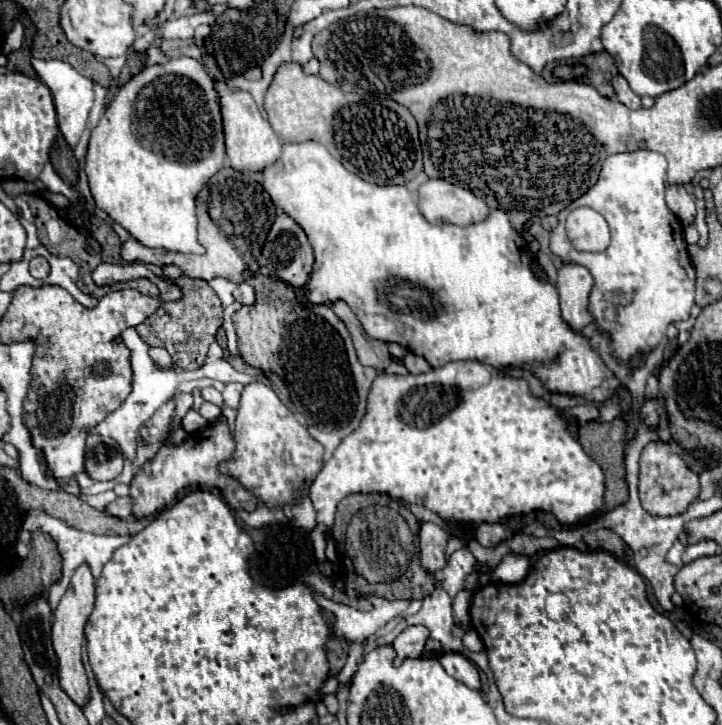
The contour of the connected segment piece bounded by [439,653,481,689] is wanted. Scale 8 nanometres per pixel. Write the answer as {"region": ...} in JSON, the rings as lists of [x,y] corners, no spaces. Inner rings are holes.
{"region":[[[445,653],[445,655],[441,655],[439,661],[441,661],[443,669],[445,669],[453,679],[465,683],[465,685],[471,687],[471,689],[479,689],[479,687],[481,687],[477,667],[475,667],[469,659],[465,659],[461,653]]]}

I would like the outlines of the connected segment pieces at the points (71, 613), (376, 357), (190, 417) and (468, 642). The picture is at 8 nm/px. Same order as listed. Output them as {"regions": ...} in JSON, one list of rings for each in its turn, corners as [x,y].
{"regions":[[[[81,565],[73,579],[69,589],[65,591],[59,607],[55,609],[53,615],[53,633],[51,633],[51,641],[53,641],[53,649],[57,655],[57,667],[59,667],[59,683],[63,687],[63,691],[79,705],[85,707],[89,701],[89,681],[87,681],[87,673],[81,661],[81,645],[85,641],[85,625],[89,621],[89,615],[93,611],[95,605],[95,581],[93,575],[89,571],[89,565]]],[[[335,301],[333,311],[347,325],[347,329],[349,329],[349,333],[353,337],[353,345],[355,345],[359,361],[363,365],[367,365],[367,367],[375,367],[377,371],[385,371],[389,367],[389,363],[391,363],[391,355],[387,351],[387,345],[383,341],[371,339],[363,331],[359,319],[353,315],[353,311],[347,307],[347,303]]],[[[189,411],[185,417],[183,417],[183,429],[187,431],[187,433],[193,433],[193,431],[197,431],[197,429],[203,429],[207,425],[207,421],[197,413],[197,411]]],[[[469,629],[465,635],[463,635],[463,645],[469,649],[469,651],[483,651],[483,641],[481,637],[477,635],[475,629]]]]}

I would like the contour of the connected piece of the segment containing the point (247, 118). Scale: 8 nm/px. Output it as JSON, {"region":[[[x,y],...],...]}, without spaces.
{"region":[[[217,83],[217,93],[219,93],[219,101],[221,101],[225,145],[227,145],[227,155],[229,155],[231,167],[235,171],[261,173],[263,169],[267,169],[271,163],[275,163],[279,159],[283,141],[279,139],[279,135],[275,135],[269,121],[263,119],[253,97],[247,91],[233,91],[225,83]]]}

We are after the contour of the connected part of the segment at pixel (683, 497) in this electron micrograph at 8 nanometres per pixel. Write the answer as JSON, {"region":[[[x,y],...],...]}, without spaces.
{"region":[[[651,441],[641,453],[639,461],[639,497],[645,511],[653,515],[679,515],[687,511],[687,507],[699,495],[699,475],[687,465],[685,457],[677,453],[671,443]]]}

